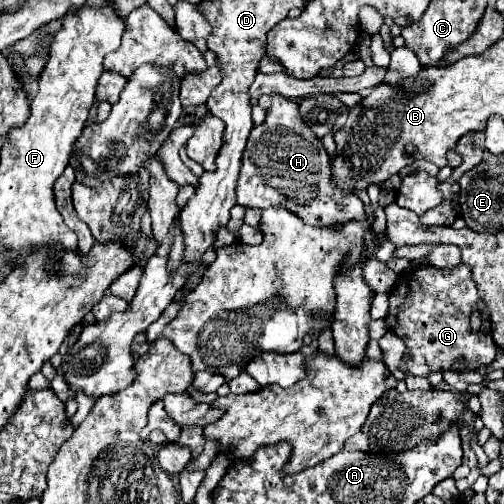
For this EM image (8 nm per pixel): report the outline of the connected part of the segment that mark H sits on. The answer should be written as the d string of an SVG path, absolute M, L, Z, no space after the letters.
M272 95L272 107L262 125L254 127L244 149L242 171L236 187L238 205L266 209L284 205L310 225L342 225L352 219L366 219L364 205L354 193L336 187L332 179L332 159L322 141L302 123L298 103Z

